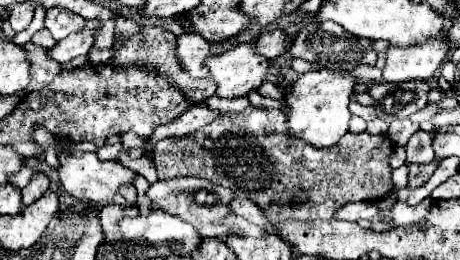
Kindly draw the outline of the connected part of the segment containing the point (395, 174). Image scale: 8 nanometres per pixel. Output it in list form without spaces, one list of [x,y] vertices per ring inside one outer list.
[[[406,165],[392,171],[392,182],[395,190],[405,188],[408,182],[409,168]]]

